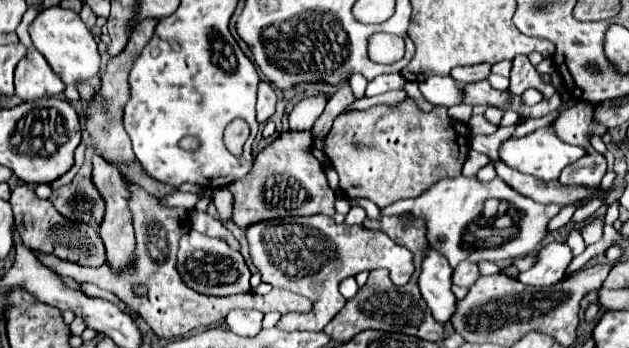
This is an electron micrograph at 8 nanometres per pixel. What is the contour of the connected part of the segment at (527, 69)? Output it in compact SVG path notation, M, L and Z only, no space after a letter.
M520 56L520 58L514 58L512 62L512 74L510 74L510 92L512 94L522 94L526 92L528 88L536 88L544 94L544 100L548 100L556 90L544 82L544 78L536 72L536 68L530 64L530 60L526 56Z

